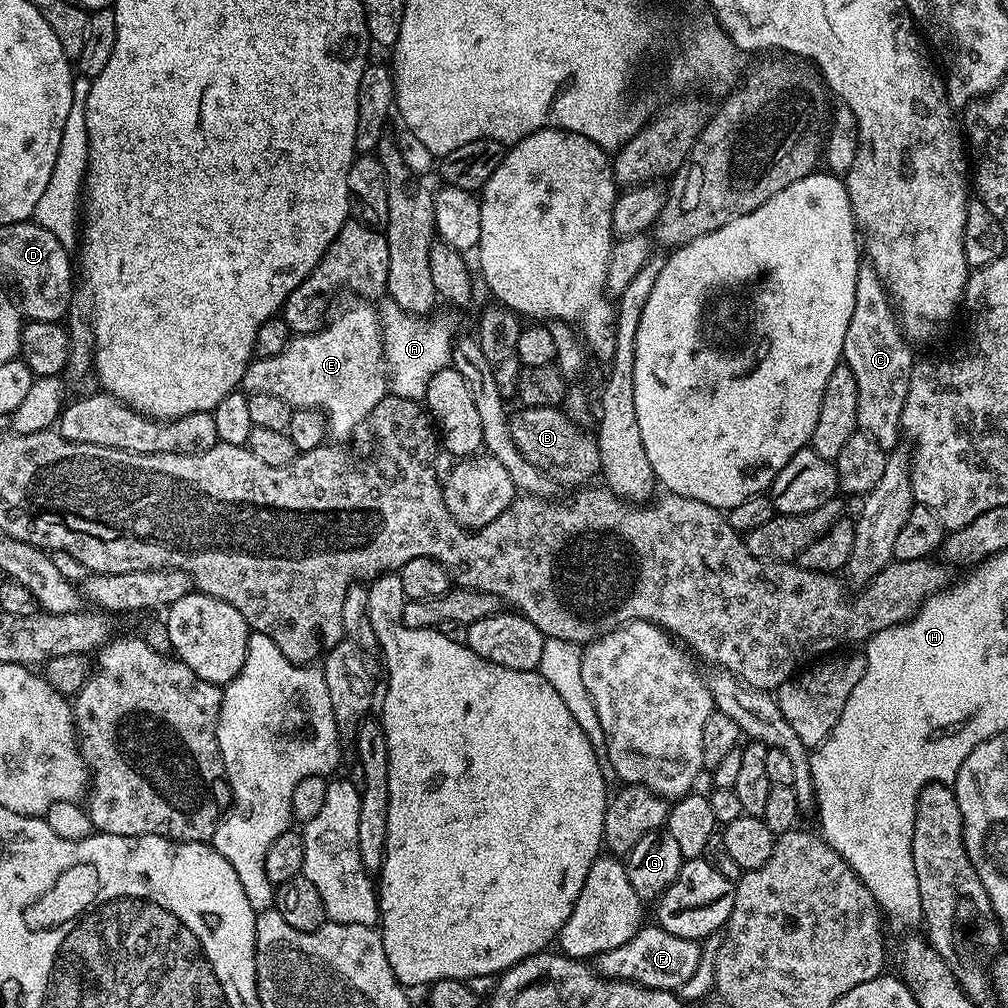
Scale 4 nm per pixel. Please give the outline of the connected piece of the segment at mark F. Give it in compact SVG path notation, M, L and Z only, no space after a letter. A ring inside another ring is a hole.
M642 926L634 934L634 938L630 938L630 942L618 946L614 950L606 950L601 956L595 957L596 971L605 980L630 980L633 984L641 984L643 988L661 988L667 992L683 989L684 984L690 982L690 978L694 978L694 974L698 970L702 959L701 945L690 938L678 938L678 934L670 934L658 926L651 927Z

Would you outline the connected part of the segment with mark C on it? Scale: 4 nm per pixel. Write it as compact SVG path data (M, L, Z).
M871 266L861 267L854 286L854 314L850 314L850 326L846 326L842 360L858 384L856 427L885 450L895 449L902 439L902 406L906 406L914 363L914 355L908 347L909 341L900 327L888 289Z

